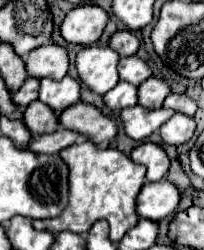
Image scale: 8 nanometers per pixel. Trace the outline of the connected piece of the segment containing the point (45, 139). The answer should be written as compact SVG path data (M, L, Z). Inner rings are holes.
M59 128L59 130L53 132L53 134L33 136L33 138L31 138L31 144L29 144L29 150L31 150L31 152L39 152L39 154L59 154L63 148L75 144L77 138L79 138L77 132Z

